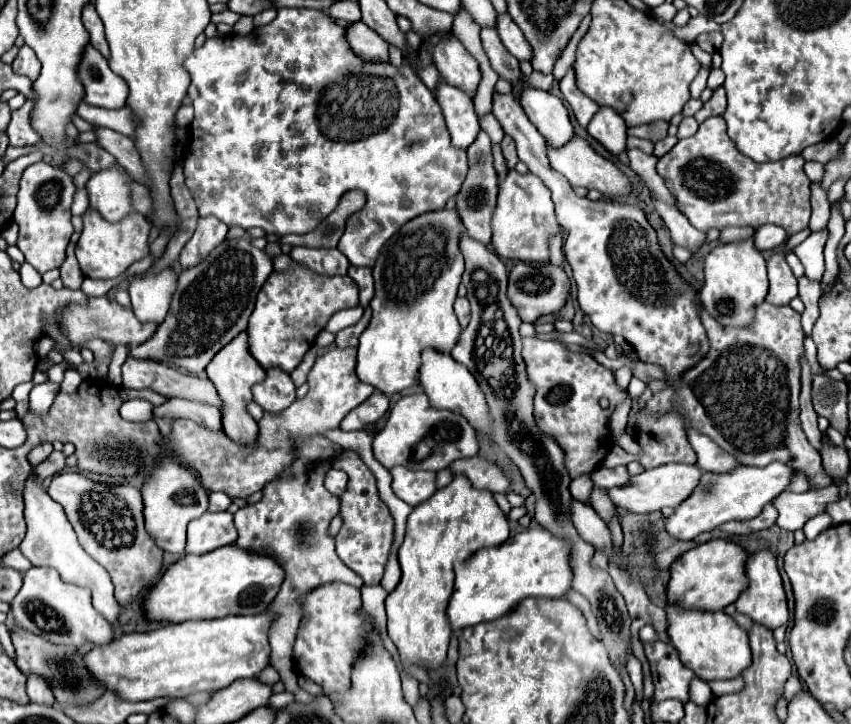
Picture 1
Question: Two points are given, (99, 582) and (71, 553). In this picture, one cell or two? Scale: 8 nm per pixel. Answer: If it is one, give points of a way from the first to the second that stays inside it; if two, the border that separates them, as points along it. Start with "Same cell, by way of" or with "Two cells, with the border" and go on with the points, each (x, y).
Same cell, by way of (85, 567)

